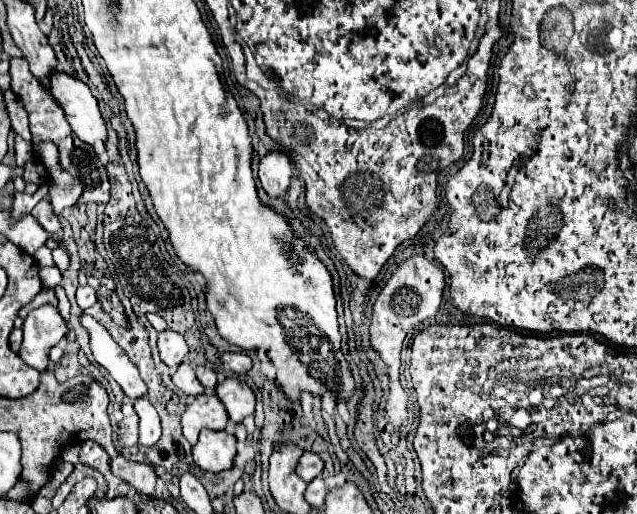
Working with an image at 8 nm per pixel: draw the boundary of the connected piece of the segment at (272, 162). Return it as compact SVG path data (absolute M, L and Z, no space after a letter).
M271 150L261 156L259 180L271 196L279 196L279 194L287 192L291 174L293 174L293 166L291 166L291 160L287 154L283 154L279 150Z

